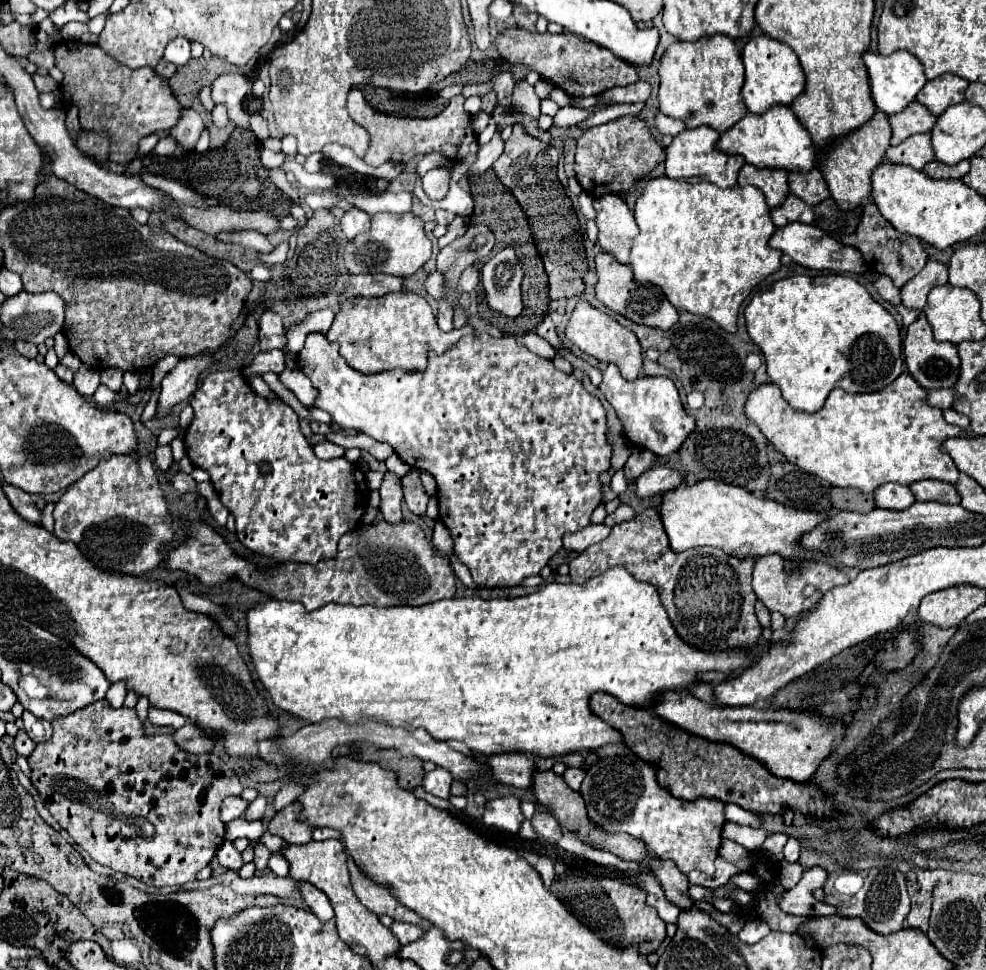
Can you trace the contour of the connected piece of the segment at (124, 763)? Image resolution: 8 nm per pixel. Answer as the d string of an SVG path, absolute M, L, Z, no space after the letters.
M106 700L94 702L82 710L76 710L76 714L70 714L68 718L60 718L56 722L52 722L54 726L54 736L48 742L40 742L36 746L36 750L32 752L32 756L28 758L30 766L32 766L32 774L30 780L36 786L36 790L40 792L46 808L52 812L52 816L56 818L56 822L68 830L68 834L74 838L76 844L80 844L96 862L134 876L138 880L142 880L148 886L180 886L188 880L196 878L196 872L202 870L204 866L210 864L210 860L214 858L216 850L222 846L224 842L224 822L220 820L220 804L226 796L238 796L240 794L240 780L236 776L234 770L230 770L218 756L210 754L200 754L200 756L192 756L192 754L184 754L184 750L180 750L176 746L176 742L172 742L172 734L162 734L162 736L146 736L142 722L136 716L134 708L110 708Z

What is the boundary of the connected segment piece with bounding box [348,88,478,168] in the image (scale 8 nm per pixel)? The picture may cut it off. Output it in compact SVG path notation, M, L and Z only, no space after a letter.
M352 88L348 94L350 116L370 134L370 150L366 154L366 164L374 168L384 162L402 164L414 158L416 154L430 154L430 152L442 152L450 160L462 160L468 154L476 154L478 136L474 134L472 128L472 114L468 114L462 108L462 104L464 104L464 96L454 96L446 106L446 110L434 118L398 118L374 110L364 100L364 94L358 88Z

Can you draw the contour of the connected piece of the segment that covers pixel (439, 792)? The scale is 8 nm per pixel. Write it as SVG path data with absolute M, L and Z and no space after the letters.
M436 768L432 772L428 772L424 776L424 784L422 788L428 792L428 794L434 794L438 798L444 798L448 800L450 798L450 784L452 784L452 774L444 768Z

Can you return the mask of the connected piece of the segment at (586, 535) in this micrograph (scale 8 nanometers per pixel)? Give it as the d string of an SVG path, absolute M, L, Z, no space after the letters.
M592 524L584 530L578 530L574 534L568 534L562 538L562 544L566 550L574 550L574 552L582 552L586 550L588 546L604 540L606 536L610 534L610 528L604 526L604 524Z

